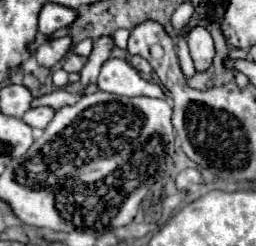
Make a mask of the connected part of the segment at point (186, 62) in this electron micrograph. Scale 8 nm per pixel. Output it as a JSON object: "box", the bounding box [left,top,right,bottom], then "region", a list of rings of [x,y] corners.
{"box":[178,35,196,79],"region":[[[184,35],[178,37],[178,59],[180,59],[180,69],[182,69],[182,73],[184,73],[188,79],[194,77],[196,69],[194,69],[192,57],[190,57],[190,53],[188,53],[188,45],[186,45],[186,41],[184,41]]]}

